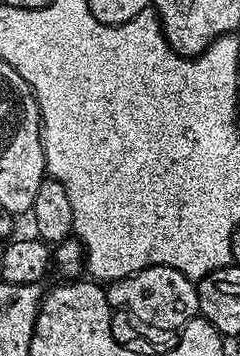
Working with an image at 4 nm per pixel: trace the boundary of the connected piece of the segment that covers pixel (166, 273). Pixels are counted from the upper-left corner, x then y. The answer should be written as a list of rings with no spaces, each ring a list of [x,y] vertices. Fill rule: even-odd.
[[[155,265],[135,273],[131,277],[116,279],[108,284],[107,294],[110,308],[126,311],[141,323],[157,331],[180,332],[191,320],[198,318],[199,297],[194,280],[188,279],[179,269]]]

